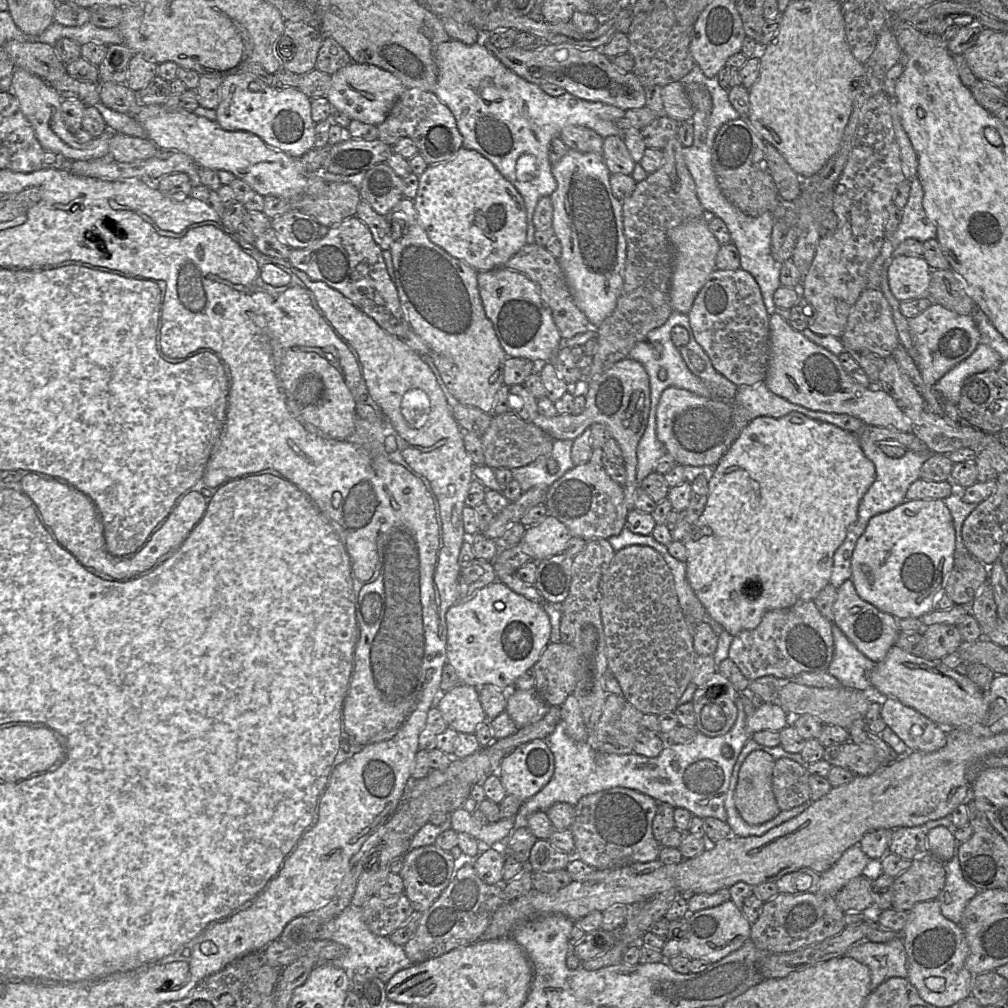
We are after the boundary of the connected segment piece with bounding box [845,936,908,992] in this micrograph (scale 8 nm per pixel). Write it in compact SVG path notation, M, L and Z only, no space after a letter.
M902 936L885 943L861 941L848 949L846 956L870 969L870 990L892 977L908 977L908 961Z

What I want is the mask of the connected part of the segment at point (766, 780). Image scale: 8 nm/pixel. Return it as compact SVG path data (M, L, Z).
M765 751L751 752L743 762L735 789L735 806L750 825L759 825L781 811L772 787L775 759Z

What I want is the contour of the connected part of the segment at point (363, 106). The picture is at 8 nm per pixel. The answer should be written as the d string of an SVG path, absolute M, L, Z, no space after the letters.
M351 62L331 75L331 86L326 98L334 108L351 120L379 125L390 109L407 88L391 72L373 64Z

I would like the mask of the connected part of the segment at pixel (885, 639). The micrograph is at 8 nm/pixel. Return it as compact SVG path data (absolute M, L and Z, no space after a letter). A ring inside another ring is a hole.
M850 579L844 581L837 588L837 598L833 605L833 612L832 623L838 626L855 647L874 663L882 661L889 649L895 645L900 633L898 619L861 599Z

